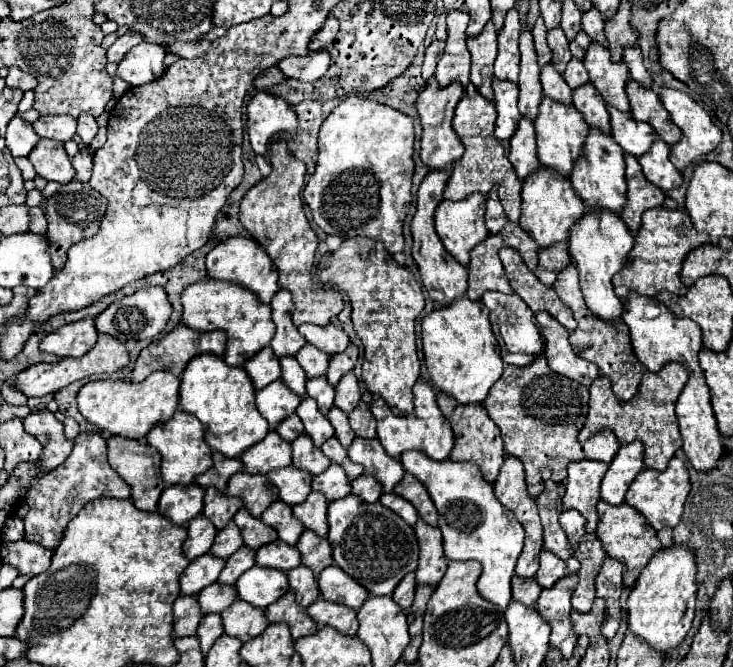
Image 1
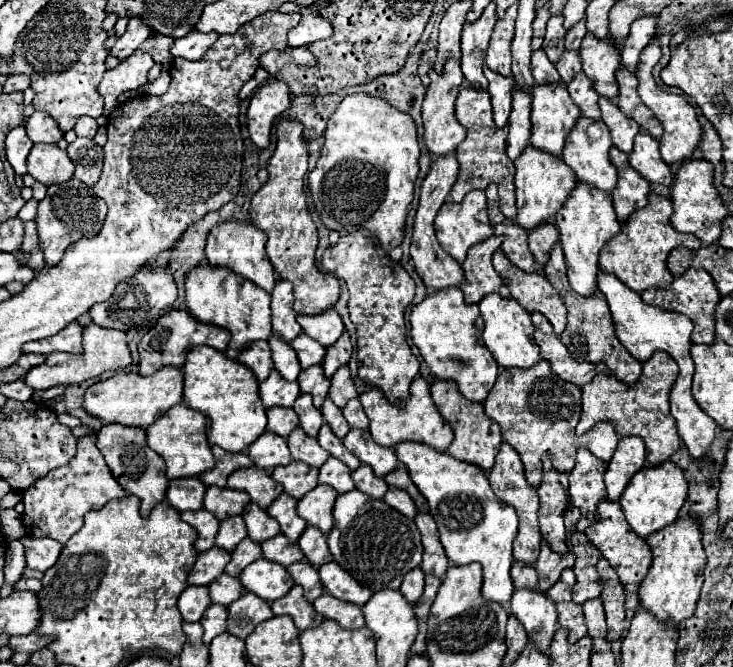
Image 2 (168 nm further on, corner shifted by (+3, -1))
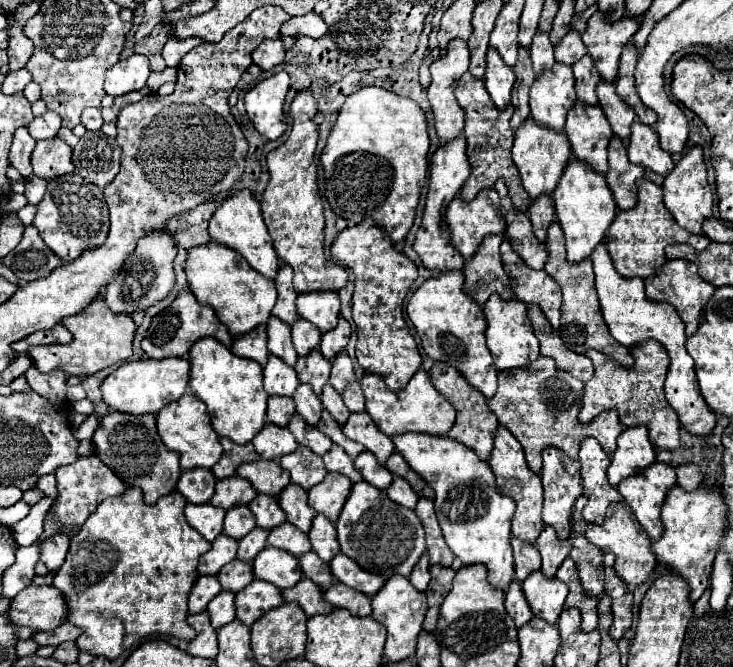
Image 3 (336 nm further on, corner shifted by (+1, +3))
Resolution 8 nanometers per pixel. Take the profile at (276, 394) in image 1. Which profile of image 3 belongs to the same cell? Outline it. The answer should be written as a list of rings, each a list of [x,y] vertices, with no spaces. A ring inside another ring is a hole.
[[[269,356],[269,362],[263,368],[263,376],[265,392],[269,396],[293,396],[297,386],[301,384],[295,370],[291,366],[285,366],[285,362],[275,356]]]

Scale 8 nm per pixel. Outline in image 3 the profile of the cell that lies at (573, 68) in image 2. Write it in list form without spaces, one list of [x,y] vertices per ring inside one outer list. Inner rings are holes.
[[[569,32],[557,46],[555,46],[555,60],[563,62],[567,66],[573,66],[577,60],[581,60],[587,54],[583,42],[581,42],[581,34],[577,32]]]

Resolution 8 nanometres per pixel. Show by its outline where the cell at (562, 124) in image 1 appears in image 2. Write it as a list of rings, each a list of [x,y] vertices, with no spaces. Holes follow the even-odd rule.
[[[565,82],[535,86],[535,90],[531,94],[533,94],[533,104],[531,104],[531,124],[533,124],[533,128],[531,128],[531,144],[535,148],[543,150],[543,152],[561,156],[565,136],[571,132],[571,126],[575,126],[581,110],[571,100]]]

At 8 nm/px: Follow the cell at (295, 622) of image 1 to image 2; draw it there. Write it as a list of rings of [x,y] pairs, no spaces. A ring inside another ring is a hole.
[[[293,586],[291,592],[287,592],[283,598],[275,600],[271,604],[271,610],[273,614],[289,614],[293,616],[295,620],[295,626],[299,630],[305,630],[309,626],[319,626],[323,622],[323,616],[315,612],[313,604],[307,602],[305,594],[303,594],[303,588],[301,586]]]

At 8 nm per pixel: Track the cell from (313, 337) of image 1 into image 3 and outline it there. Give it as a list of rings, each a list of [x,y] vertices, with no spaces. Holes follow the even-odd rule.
[[[337,292],[299,294],[297,312],[301,318],[309,320],[325,334],[325,332],[333,330],[339,322],[339,296],[337,296]]]

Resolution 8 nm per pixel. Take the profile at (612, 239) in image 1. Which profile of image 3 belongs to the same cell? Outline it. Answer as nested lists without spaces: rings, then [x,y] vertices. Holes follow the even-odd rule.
[[[571,158],[571,164],[565,168],[557,190],[551,194],[557,210],[557,220],[565,232],[567,240],[567,260],[569,264],[579,264],[581,260],[589,258],[597,244],[603,242],[605,232],[609,230],[611,222],[617,216],[617,206],[613,194],[605,182],[603,174],[591,170],[591,166],[583,164],[581,160]]]

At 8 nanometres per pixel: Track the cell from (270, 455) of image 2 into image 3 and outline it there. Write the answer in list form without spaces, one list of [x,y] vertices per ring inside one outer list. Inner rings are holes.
[[[267,422],[263,430],[253,438],[253,446],[263,460],[279,460],[285,454],[297,450],[297,442],[287,428]]]

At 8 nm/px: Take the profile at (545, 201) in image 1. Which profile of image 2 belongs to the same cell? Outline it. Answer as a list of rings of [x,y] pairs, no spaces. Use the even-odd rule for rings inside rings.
[[[527,146],[525,152],[513,164],[517,168],[515,192],[517,192],[517,208],[519,208],[515,220],[525,230],[531,230],[559,212],[559,208],[567,200],[567,194],[571,194],[571,190],[575,188],[577,178],[561,158],[551,158],[551,154],[539,154],[539,150],[535,150],[533,146]]]

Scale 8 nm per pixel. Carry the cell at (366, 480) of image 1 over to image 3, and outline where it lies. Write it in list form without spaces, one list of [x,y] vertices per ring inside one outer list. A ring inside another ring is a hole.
[[[363,452],[355,458],[355,470],[363,476],[365,482],[377,486],[379,490],[385,490],[393,482],[391,472],[385,470],[385,466],[381,466],[377,458],[373,458],[373,454],[369,452]]]

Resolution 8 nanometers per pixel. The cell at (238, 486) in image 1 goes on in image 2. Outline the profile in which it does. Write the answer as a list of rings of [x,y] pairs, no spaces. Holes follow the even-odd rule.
[[[257,466],[235,470],[229,476],[227,486],[233,488],[233,490],[247,492],[251,496],[251,500],[257,502],[263,510],[283,492],[283,486],[275,484],[271,474],[267,470],[263,470],[263,468],[257,468]]]

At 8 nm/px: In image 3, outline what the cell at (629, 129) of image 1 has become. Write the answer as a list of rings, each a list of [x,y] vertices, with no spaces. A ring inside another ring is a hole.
[[[599,82],[597,96],[599,96],[599,106],[601,106],[603,114],[607,116],[615,136],[619,136],[627,144],[629,136],[631,136],[631,124],[637,120],[637,114],[633,112],[631,106],[627,106],[619,98],[619,94],[615,92],[615,84]]]

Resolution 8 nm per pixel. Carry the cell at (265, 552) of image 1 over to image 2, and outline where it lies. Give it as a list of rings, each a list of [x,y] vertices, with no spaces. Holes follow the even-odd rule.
[[[277,534],[275,538],[263,542],[261,548],[263,548],[263,558],[277,562],[281,566],[291,566],[293,562],[299,562],[305,558],[299,544],[291,542],[285,534]]]

